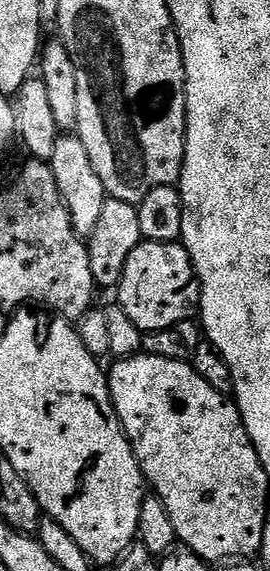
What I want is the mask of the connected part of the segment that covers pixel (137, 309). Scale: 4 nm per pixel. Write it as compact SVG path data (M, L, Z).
M144 240L134 250L134 254L126 258L126 270L118 285L119 292L119 308L130 314L130 322L134 322L134 326L138 326L141 333L166 330L178 322L193 319L200 306L200 281L196 279L196 268L192 265L190 254L180 242Z

